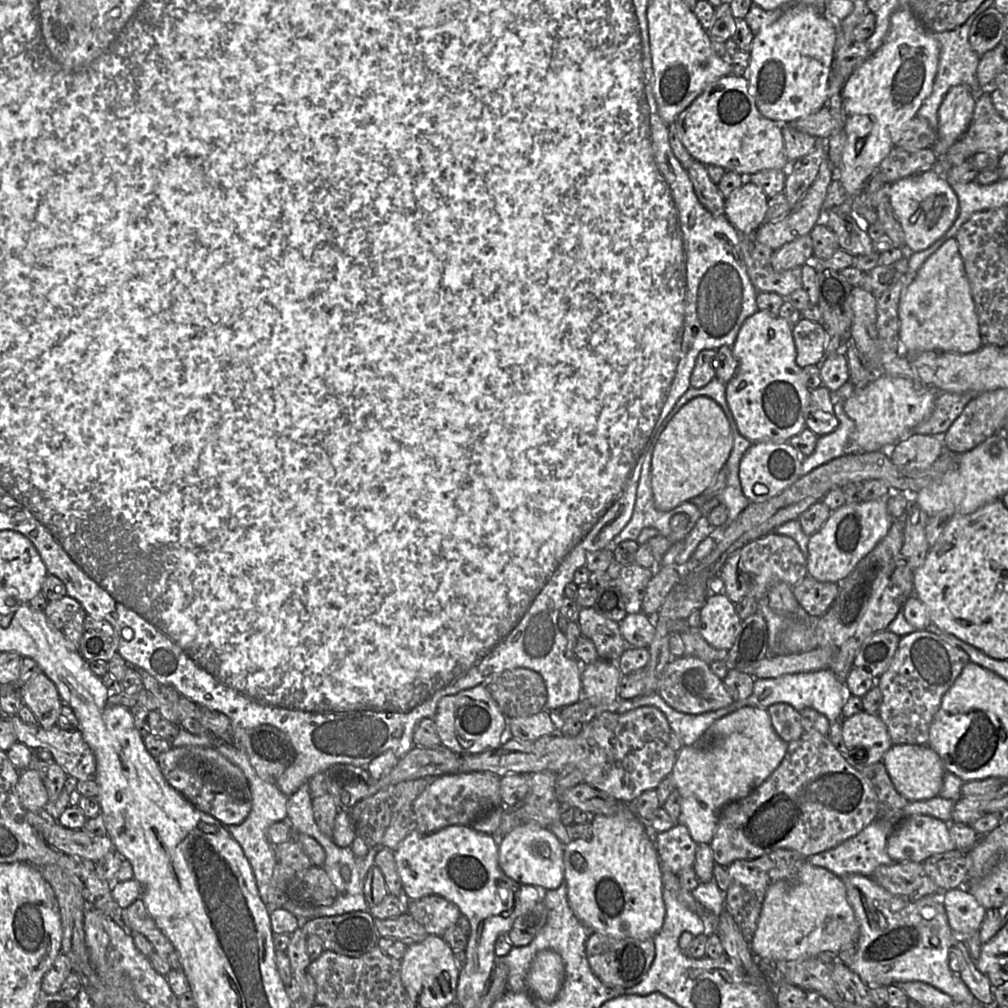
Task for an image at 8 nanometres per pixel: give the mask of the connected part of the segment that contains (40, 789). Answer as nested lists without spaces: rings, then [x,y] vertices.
[[[33,768],[19,772],[20,775],[16,784],[16,791],[22,807],[26,811],[45,808],[48,795],[38,772]]]

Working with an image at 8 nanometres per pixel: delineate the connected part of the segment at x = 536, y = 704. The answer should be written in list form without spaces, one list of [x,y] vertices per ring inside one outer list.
[[[506,670],[485,687],[507,718],[529,716],[545,710],[545,682],[542,676],[533,670]]]

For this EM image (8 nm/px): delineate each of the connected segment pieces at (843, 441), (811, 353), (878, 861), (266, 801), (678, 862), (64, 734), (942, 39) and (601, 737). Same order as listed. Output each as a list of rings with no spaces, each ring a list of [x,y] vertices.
[[[848,381],[832,393],[835,398],[834,413],[839,425],[833,432],[819,436],[814,452],[807,457],[803,457],[801,476],[809,474],[833,459],[848,454],[855,424],[845,413],[843,404],[856,390],[857,388],[852,382]]]
[[[803,317],[792,326],[796,347],[796,363],[805,368],[819,365],[826,356],[827,331],[821,322],[812,322]]]
[[[874,820],[857,835],[843,841],[834,848],[808,857],[807,861],[831,871],[838,877],[849,874],[861,874],[871,877],[877,867],[894,863],[886,850],[888,838],[894,829],[894,825],[888,821]]]
[[[251,767],[249,775],[243,770],[252,797],[252,807],[247,818],[240,824],[226,826],[232,837],[240,844],[245,856],[247,857],[258,887],[261,899],[268,905],[267,890],[273,874],[273,869],[276,862],[274,854],[274,846],[270,843],[267,837],[267,829],[269,826],[277,821],[287,820],[287,797],[280,791],[280,789],[270,782],[263,780]]]
[[[677,823],[668,831],[656,833],[654,845],[660,860],[661,871],[669,869],[674,874],[692,867],[697,844],[684,824]]]
[[[3,713],[2,720],[7,720],[13,725],[18,742],[26,744],[32,750],[43,748],[49,750],[53,755],[53,761],[60,765],[68,776],[77,780],[95,778],[95,755],[78,729],[66,731],[60,729],[57,725],[44,729],[37,723],[36,725],[25,724],[17,715],[7,715],[5,713]]]
[[[976,13],[972,14],[964,24],[954,30],[933,33],[934,38],[940,45],[938,71],[934,80],[932,92],[922,103],[917,114],[925,118],[929,122],[930,126],[936,131],[938,129],[939,107],[945,95],[952,87],[957,85],[968,85],[971,88],[971,93],[975,101],[985,91],[985,89],[980,86],[976,76],[976,70],[978,68],[981,56],[972,50],[969,43],[969,31],[977,16],[978,15],[976,15]]]
[[[653,706],[639,707],[625,713],[604,711],[584,724],[580,733],[575,736],[563,736],[558,733],[540,737],[535,741],[517,740],[506,736],[497,748],[462,756],[458,772],[491,772],[502,777],[509,773],[533,774],[545,770],[558,773],[569,765],[579,769],[584,782],[593,788],[631,803],[644,791],[656,789],[660,782],[672,773],[678,754],[670,746],[672,733],[666,716]]]

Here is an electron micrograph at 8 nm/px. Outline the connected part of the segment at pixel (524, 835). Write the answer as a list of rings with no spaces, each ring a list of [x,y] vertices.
[[[521,825],[498,839],[498,864],[516,882],[556,889],[564,882],[564,845],[548,830],[538,825]]]

